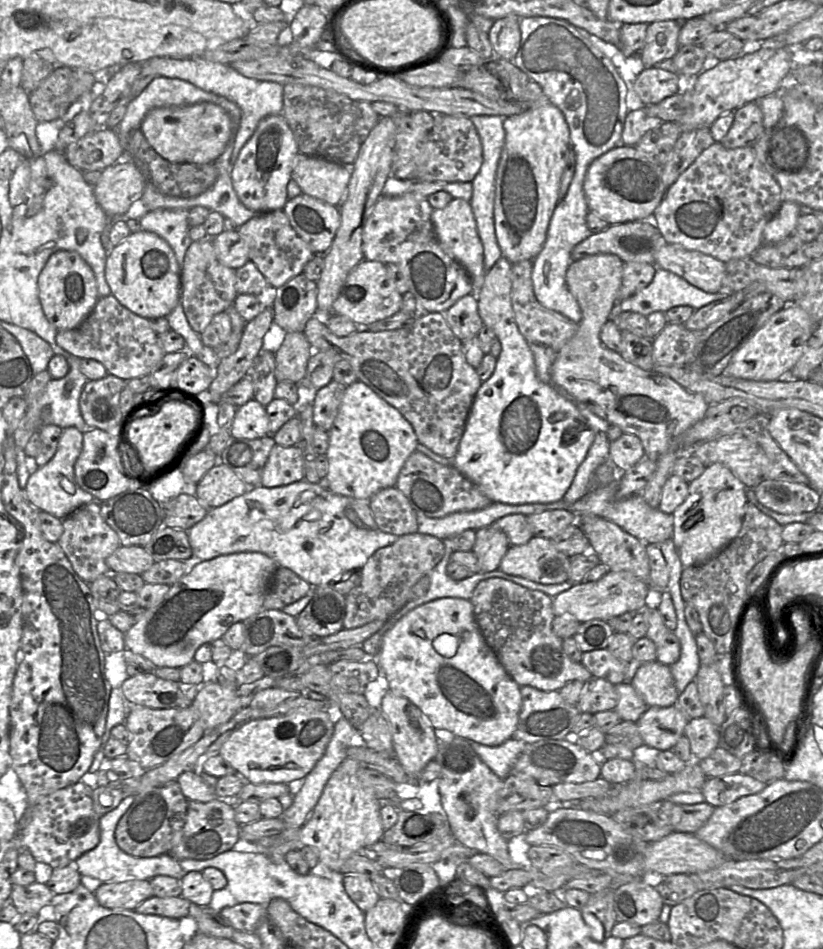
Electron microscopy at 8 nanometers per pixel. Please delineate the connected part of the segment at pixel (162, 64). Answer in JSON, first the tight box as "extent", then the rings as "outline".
{"extent":[143,57,282,165],"outline":[[[154,57],[143,62],[143,65],[145,64],[153,68],[158,76],[187,81],[206,92],[222,96],[239,107],[241,111],[241,120],[236,132],[234,147],[230,158],[231,165],[235,164],[241,149],[254,134],[253,130],[257,121],[272,111],[279,110],[279,114],[282,114],[282,85],[276,82],[247,78],[234,70],[229,64],[207,61],[201,57],[185,59]]]}

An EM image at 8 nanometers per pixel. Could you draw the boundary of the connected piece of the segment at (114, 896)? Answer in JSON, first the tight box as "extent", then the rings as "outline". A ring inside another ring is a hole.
{"extent":[94,880,154,910],"outline":[[[149,880],[106,882],[94,892],[99,904],[108,909],[135,910],[140,904],[154,896]]]}

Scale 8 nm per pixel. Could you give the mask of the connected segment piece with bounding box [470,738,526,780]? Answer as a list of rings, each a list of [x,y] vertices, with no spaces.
[[[514,738],[498,746],[486,746],[475,741],[470,741],[470,744],[480,759],[502,780],[511,774],[518,756],[526,746],[526,742]]]

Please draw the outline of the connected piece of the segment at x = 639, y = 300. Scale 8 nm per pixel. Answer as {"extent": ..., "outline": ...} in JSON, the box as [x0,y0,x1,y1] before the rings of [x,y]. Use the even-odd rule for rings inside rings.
{"extent":[617,267,730,317],"outline":[[[656,267],[652,282],[629,298],[620,300],[617,309],[637,312],[646,317],[653,312],[666,312],[676,306],[690,306],[697,310],[723,299],[730,292],[723,290],[707,293],[673,272]]]}

